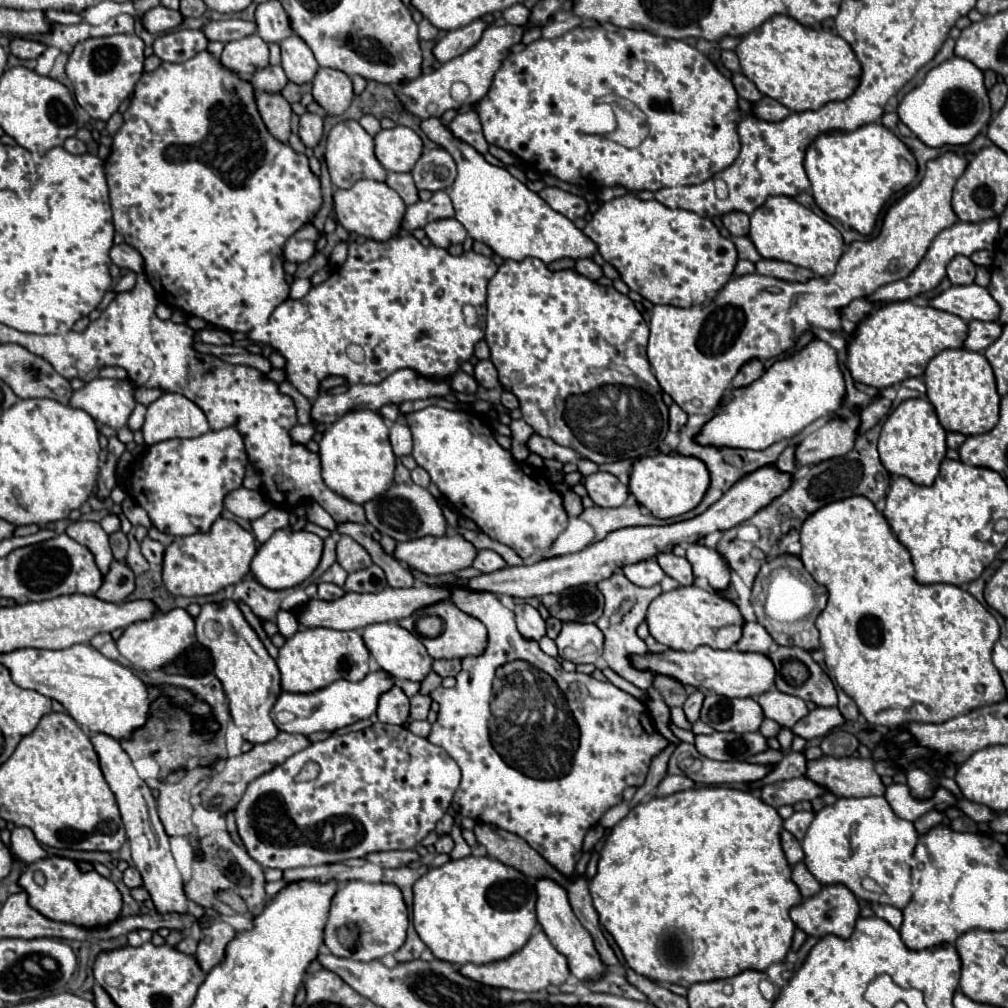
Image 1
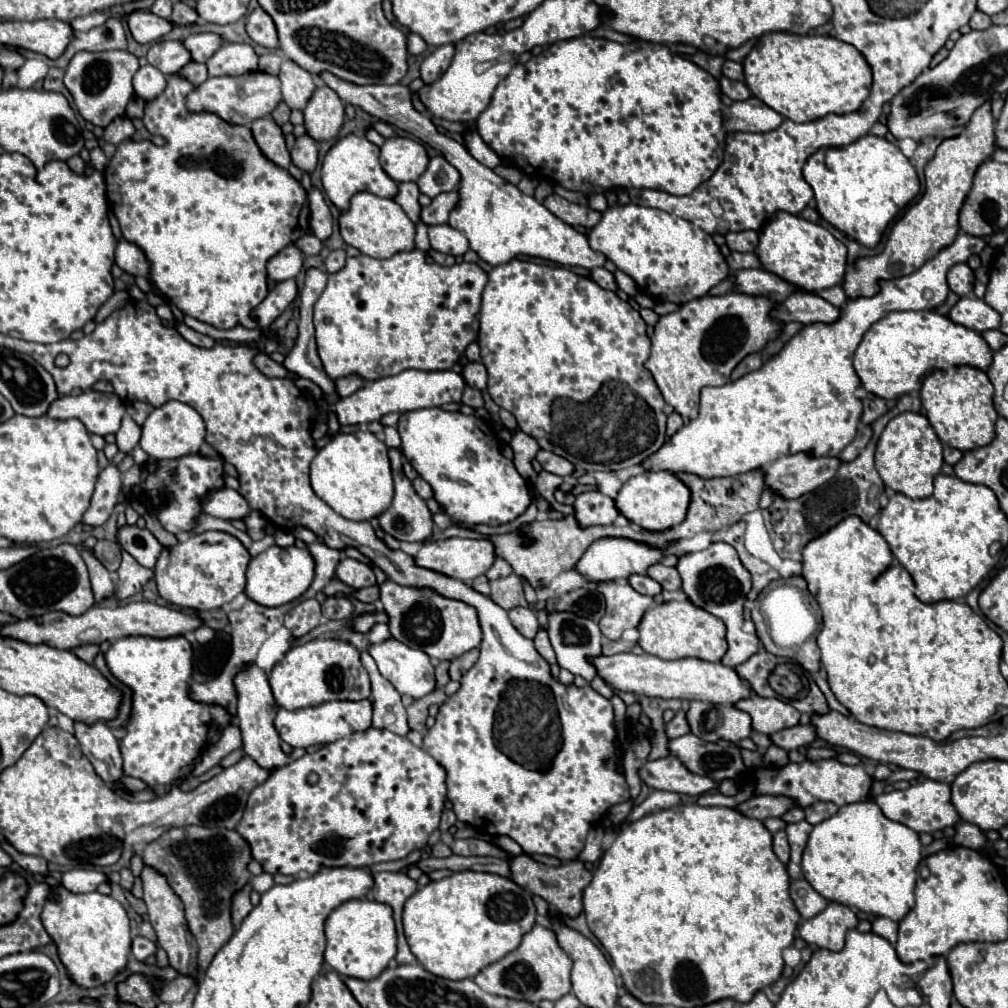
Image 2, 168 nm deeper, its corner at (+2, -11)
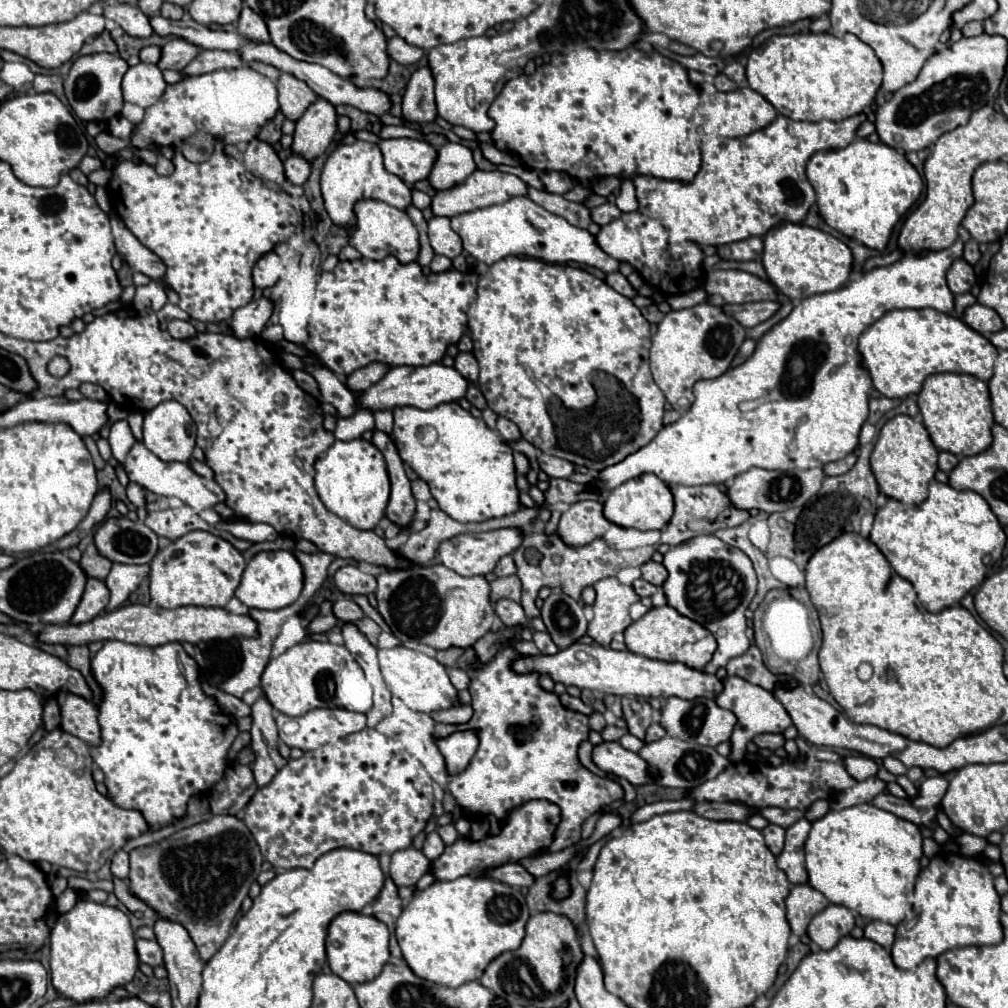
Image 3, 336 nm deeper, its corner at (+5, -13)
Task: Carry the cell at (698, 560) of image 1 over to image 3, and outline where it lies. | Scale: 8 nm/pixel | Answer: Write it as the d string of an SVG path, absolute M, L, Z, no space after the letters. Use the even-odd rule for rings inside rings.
M702 534L694 536L690 540L684 540L678 546L672 546L666 554L662 564L668 570L668 578L662 584L664 596L672 608L676 608L682 616L702 624L706 630L712 632L716 638L716 652L712 660L702 668L706 674L714 674L720 666L724 666L730 658L740 656L748 650L750 642L746 638L746 608L756 596L756 572L750 562L750 558L740 550L734 548L714 534ZM708 588L714 590L712 598L704 600L702 596L708 592Z

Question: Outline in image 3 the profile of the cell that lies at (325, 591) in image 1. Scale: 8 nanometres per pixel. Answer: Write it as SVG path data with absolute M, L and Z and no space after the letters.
M338 598L334 602L334 614L342 620L342 622L358 622L362 620L364 612L362 608L352 600L352 598Z

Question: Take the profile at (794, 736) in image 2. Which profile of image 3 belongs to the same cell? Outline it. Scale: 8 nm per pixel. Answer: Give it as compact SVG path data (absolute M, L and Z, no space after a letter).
M758 734L752 740L758 748L768 748L768 750L776 750L780 746L784 746L784 736L782 734Z

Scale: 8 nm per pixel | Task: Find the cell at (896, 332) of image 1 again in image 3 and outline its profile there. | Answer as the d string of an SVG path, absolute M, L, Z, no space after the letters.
M924 308L886 312L860 336L860 354L878 392L888 398L906 398L918 394L924 380L938 372L970 374L988 382L992 378L998 348L994 348L988 338L972 330L964 320Z

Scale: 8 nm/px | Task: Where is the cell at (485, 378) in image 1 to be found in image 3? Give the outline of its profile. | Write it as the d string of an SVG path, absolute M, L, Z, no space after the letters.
M458 352L458 356L454 358L454 368L468 382L476 382L478 380L478 362L476 362L474 354L470 354L470 352Z

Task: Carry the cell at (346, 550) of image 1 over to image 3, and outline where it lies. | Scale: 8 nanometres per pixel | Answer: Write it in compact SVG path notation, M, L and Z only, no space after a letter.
M342 566L334 574L334 582L348 596L372 594L376 590L376 578L370 576L370 574L366 574L366 572L362 572L356 566Z

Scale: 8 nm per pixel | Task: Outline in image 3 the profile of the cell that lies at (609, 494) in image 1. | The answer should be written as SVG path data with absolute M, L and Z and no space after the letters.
M580 500L562 514L556 534L564 540L564 544L578 548L604 536L608 528L610 522L602 514L602 504L596 500Z

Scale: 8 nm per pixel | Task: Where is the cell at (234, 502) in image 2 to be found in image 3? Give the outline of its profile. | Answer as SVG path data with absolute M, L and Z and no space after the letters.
M136 442L132 446L124 466L126 466L128 478L132 482L138 482L140 486L144 486L146 490L150 490L150 492L154 492L158 496L176 496L184 504L192 506L196 512L200 512L204 508L212 508L218 502L224 502L224 492L222 492L222 488L214 480L198 476L184 462L164 462L164 460L158 460L158 456L154 456L142 442Z

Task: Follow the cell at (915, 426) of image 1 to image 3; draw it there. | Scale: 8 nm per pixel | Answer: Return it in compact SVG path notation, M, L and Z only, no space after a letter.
M894 416L880 430L880 440L874 446L870 466L880 492L898 502L918 506L926 500L928 484L938 470L938 450L932 444L924 424L916 422L910 416Z

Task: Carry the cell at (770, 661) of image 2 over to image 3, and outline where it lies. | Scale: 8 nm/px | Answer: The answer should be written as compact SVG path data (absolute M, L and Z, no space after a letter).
M752 644L742 656L736 656L736 658L728 660L726 670L728 670L728 676L740 676L740 678L744 678L744 680L748 680L748 682L752 682L752 684L756 684L756 686L762 686L762 688L770 690L770 692L774 690L776 682L788 682L788 684L796 686L794 680L790 680L790 678L786 678L786 676L776 676L776 674L772 674L772 672L764 666L762 654L760 654L758 646L754 646L754 644Z

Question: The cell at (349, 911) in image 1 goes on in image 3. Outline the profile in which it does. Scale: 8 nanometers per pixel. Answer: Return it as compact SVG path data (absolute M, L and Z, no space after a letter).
M342 912L336 916L328 928L326 938L328 964L336 976L348 984L362 984L374 980L390 958L388 950L388 928L374 916L364 916L358 912Z

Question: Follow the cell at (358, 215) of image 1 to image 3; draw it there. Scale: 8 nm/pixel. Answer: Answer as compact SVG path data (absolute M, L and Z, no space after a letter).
M362 200L354 206L356 212L356 226L350 234L350 244L370 260L382 260L386 256L396 256L400 264L416 262L418 252L420 252L420 242L418 242L418 230L408 218L404 210L398 210L386 202L380 200Z

